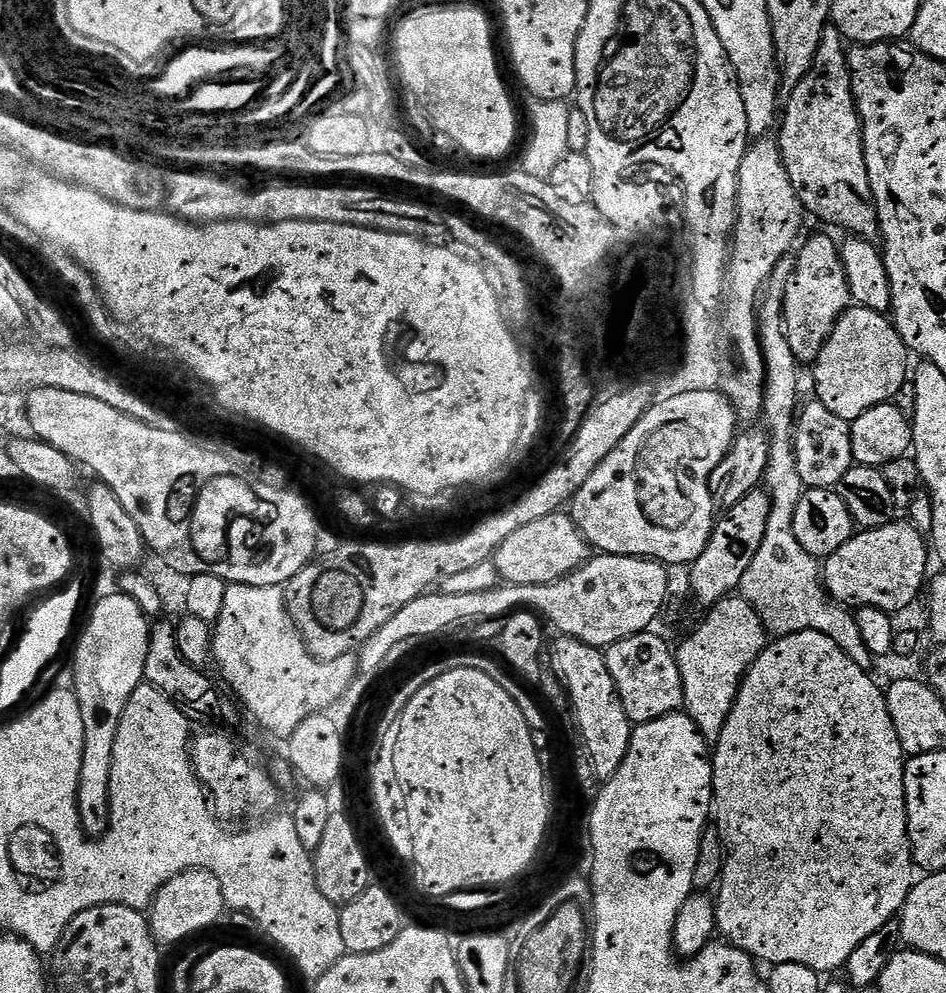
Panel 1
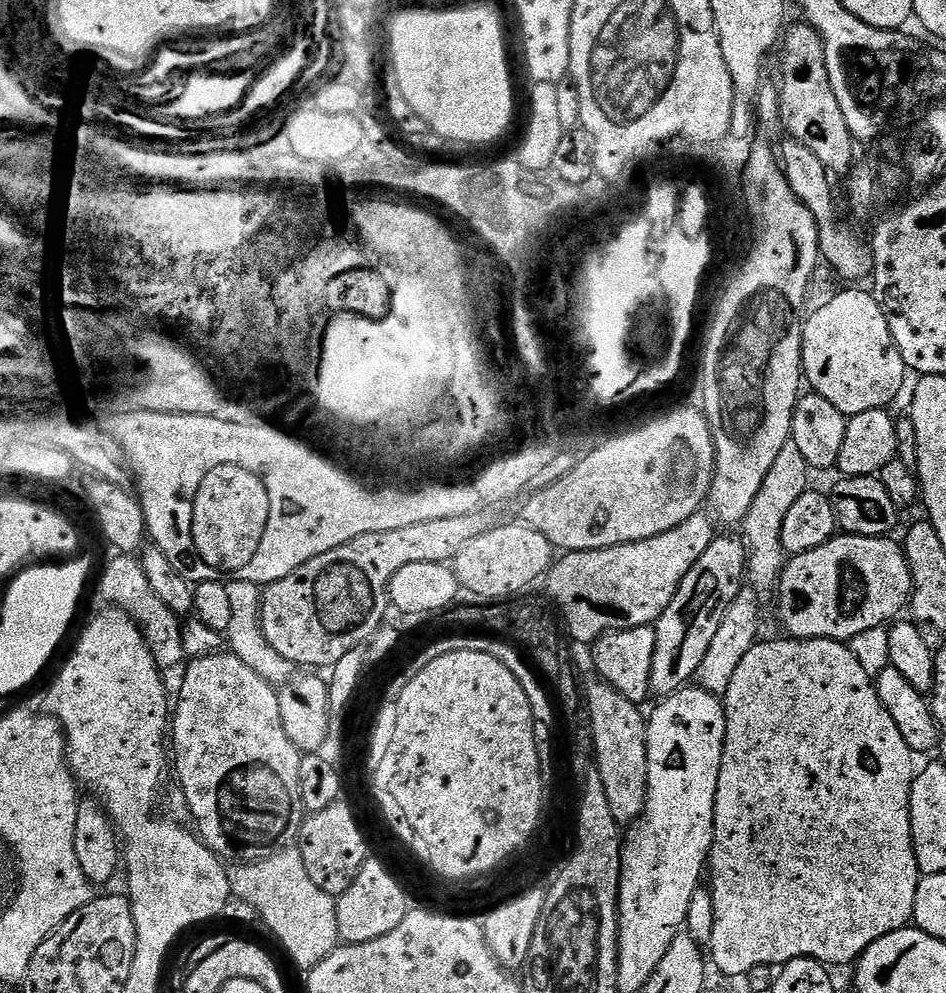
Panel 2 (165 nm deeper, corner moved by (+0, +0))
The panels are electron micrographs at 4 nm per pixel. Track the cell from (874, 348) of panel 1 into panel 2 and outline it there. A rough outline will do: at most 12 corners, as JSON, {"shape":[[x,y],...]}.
{"shape":[[871,291],[804,322],[803,379],[846,417],[887,409],[904,359]]}

